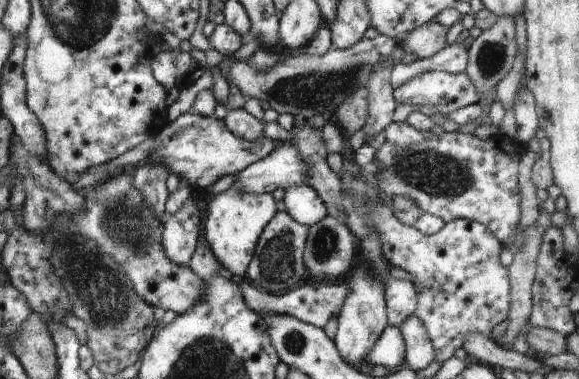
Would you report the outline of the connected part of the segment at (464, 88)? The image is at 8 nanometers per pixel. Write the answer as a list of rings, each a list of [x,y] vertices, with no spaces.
[[[439,70],[409,79],[394,89],[393,96],[398,105],[429,105],[443,115],[479,101],[479,92],[466,72],[451,74]]]

